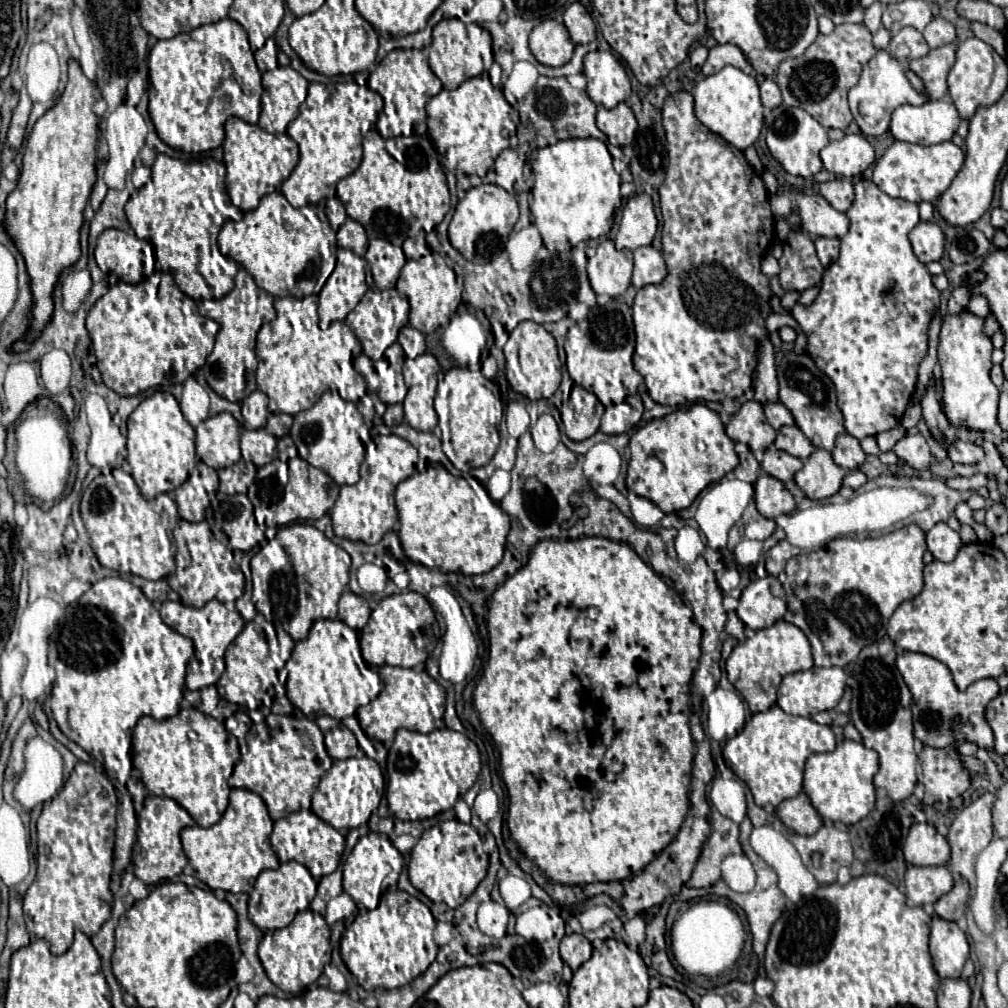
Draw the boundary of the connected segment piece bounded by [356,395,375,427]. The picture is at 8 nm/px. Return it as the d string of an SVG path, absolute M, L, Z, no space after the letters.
M366 395L356 404L358 410L363 415L364 421L368 427L373 426L373 418L375 416L374 404L372 399Z

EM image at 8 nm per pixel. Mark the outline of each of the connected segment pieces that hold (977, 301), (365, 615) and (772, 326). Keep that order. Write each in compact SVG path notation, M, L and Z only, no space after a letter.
M971 294L971 302L969 302L967 308L969 308L975 316L981 316L981 318L985 318L985 316L991 312L987 298L981 296L981 294Z
M345 590L339 600L339 620L343 620L349 628L361 630L369 620L371 608L363 596L353 594L351 590Z
M770 313L766 320L766 328L768 332L776 332L783 326L791 326L792 328L796 328L798 324L790 313Z

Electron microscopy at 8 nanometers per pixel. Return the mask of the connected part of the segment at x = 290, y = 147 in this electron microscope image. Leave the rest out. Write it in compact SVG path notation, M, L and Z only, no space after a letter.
M229 118L225 122L223 162L227 168L227 192L231 202L243 212L253 210L259 200L275 192L299 162L299 148L287 134L269 134L263 128L243 122L241 118Z

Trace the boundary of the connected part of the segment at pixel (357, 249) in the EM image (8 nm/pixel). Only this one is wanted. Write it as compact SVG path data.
M347 218L347 222L337 230L337 246L347 248L347 250L355 252L357 256L365 256L365 252L367 252L365 228L359 222Z

